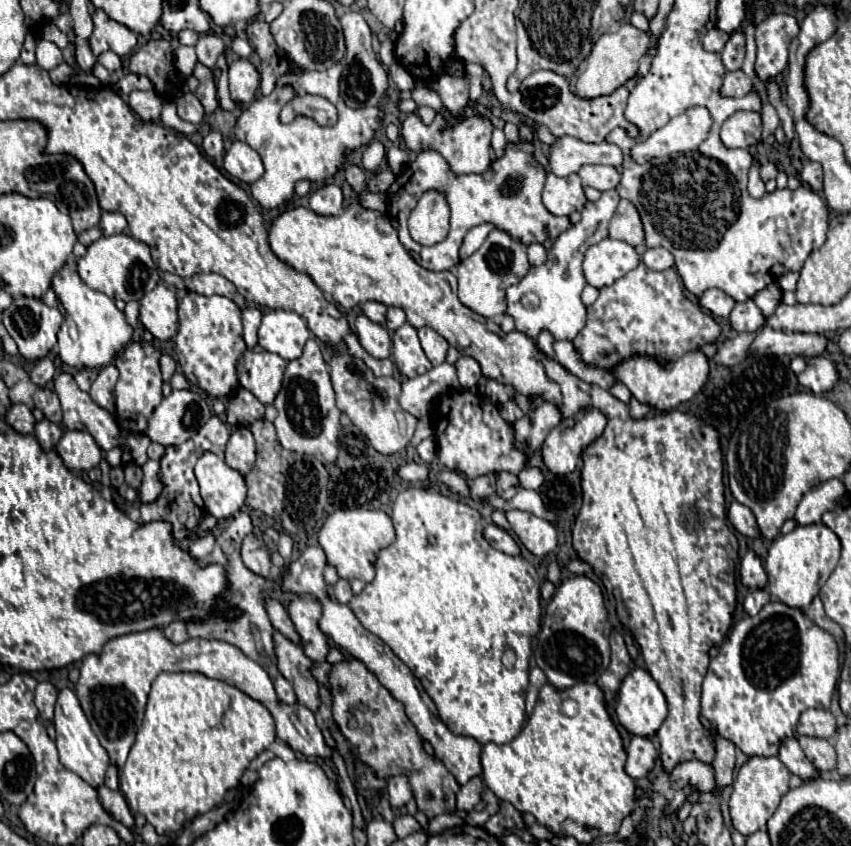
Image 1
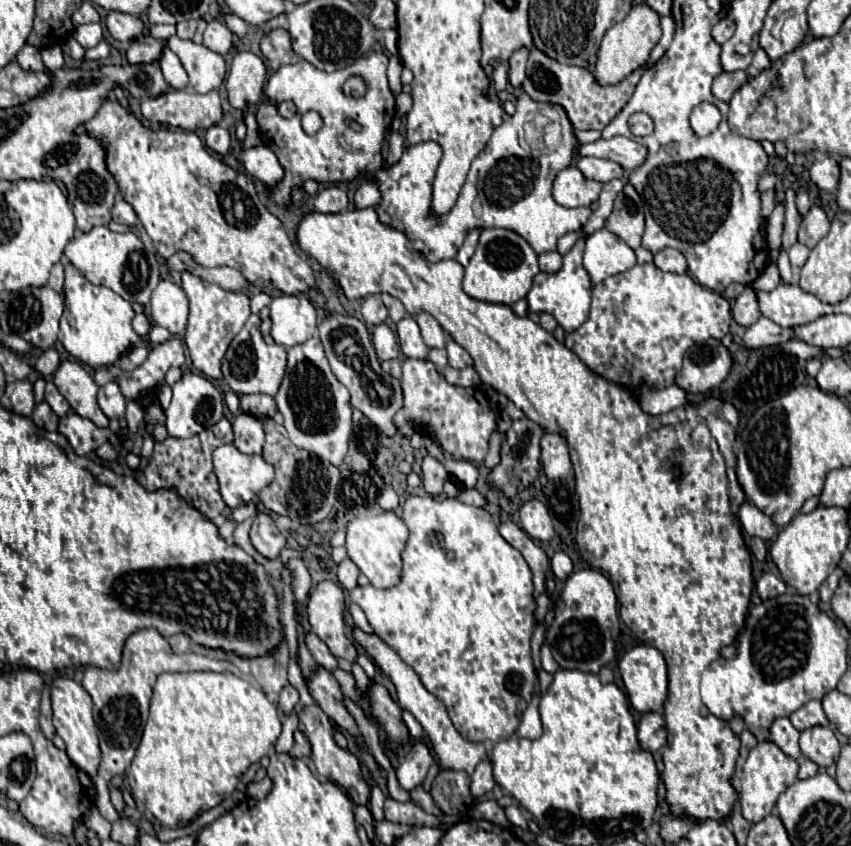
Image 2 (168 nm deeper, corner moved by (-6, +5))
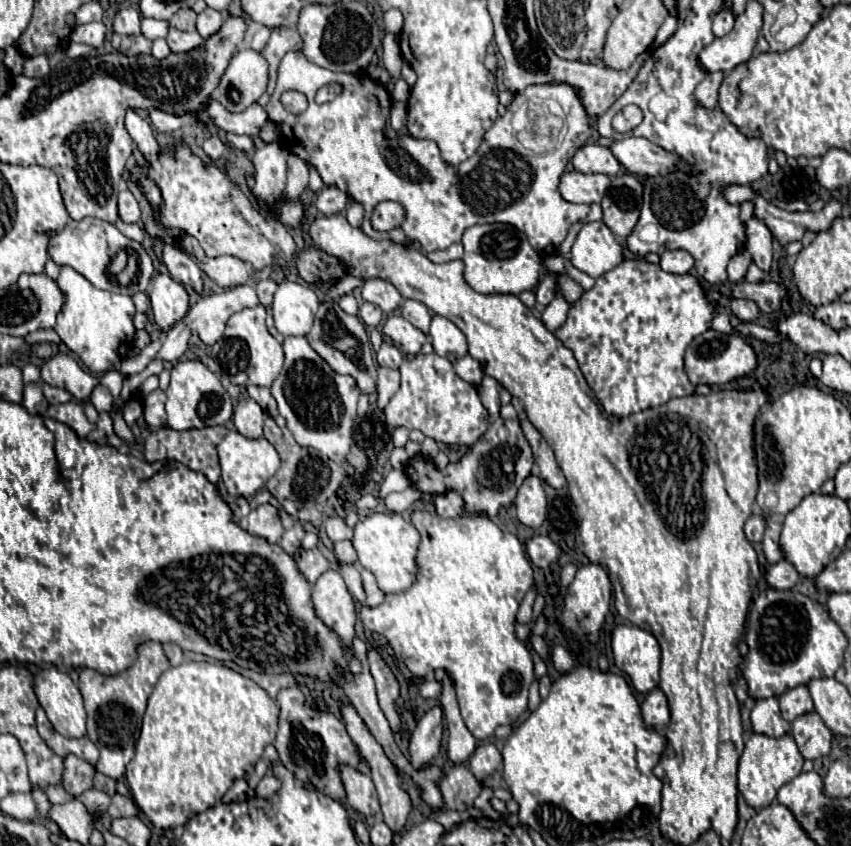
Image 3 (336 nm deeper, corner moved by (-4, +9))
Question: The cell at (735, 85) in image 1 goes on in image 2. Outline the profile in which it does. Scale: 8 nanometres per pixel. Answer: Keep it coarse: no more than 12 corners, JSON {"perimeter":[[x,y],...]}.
{"perimeter":[[723,71],[713,83],[713,95],[729,101],[747,83],[747,71]]}

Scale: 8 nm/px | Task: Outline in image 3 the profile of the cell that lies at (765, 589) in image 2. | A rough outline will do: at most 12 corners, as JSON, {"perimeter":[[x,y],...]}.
{"perimeter":[[787,559],[771,565],[767,583],[793,589],[801,575]]}

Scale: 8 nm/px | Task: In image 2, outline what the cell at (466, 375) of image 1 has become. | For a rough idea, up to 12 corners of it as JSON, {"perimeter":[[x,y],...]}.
{"perimeter":[[455,341],[447,343],[449,365],[465,369],[473,365],[469,353]]}

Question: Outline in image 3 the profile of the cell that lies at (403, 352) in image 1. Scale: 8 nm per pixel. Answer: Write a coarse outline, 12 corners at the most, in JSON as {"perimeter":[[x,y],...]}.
{"perimeter":[[391,315],[383,335],[403,353],[419,353],[427,335]]}

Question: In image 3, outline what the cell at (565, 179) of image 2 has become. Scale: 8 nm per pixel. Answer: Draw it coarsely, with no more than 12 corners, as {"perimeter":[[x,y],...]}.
{"perimeter":[[571,171],[559,191],[571,203],[601,203],[611,179]]}

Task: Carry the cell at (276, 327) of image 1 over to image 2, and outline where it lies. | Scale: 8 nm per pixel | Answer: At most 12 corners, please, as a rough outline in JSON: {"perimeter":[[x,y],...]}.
{"perimeter":[[303,295],[271,301],[271,337],[293,347],[317,329]]}

